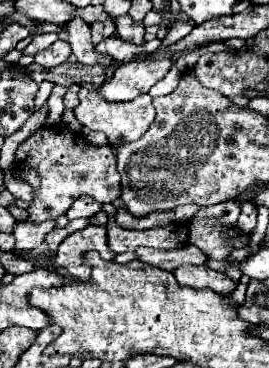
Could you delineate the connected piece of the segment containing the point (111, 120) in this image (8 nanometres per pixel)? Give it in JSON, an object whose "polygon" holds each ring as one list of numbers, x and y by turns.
{"polygon":[[83,88,79,92,79,100,81,102,73,112,75,112,77,120,81,122,81,126,85,126,89,130,105,132,109,138,109,144,113,144,113,146,121,146,121,144,139,140,147,132,149,124,155,120,155,108,153,108,153,100,149,94,137,96,131,102,107,102,97,92,89,92]]}

